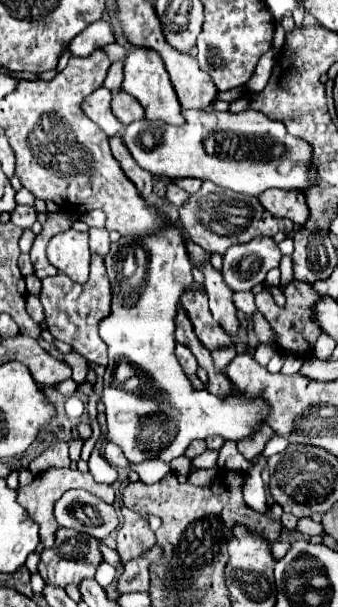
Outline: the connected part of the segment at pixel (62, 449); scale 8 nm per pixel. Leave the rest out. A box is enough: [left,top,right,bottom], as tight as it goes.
[29,441,71,475]

